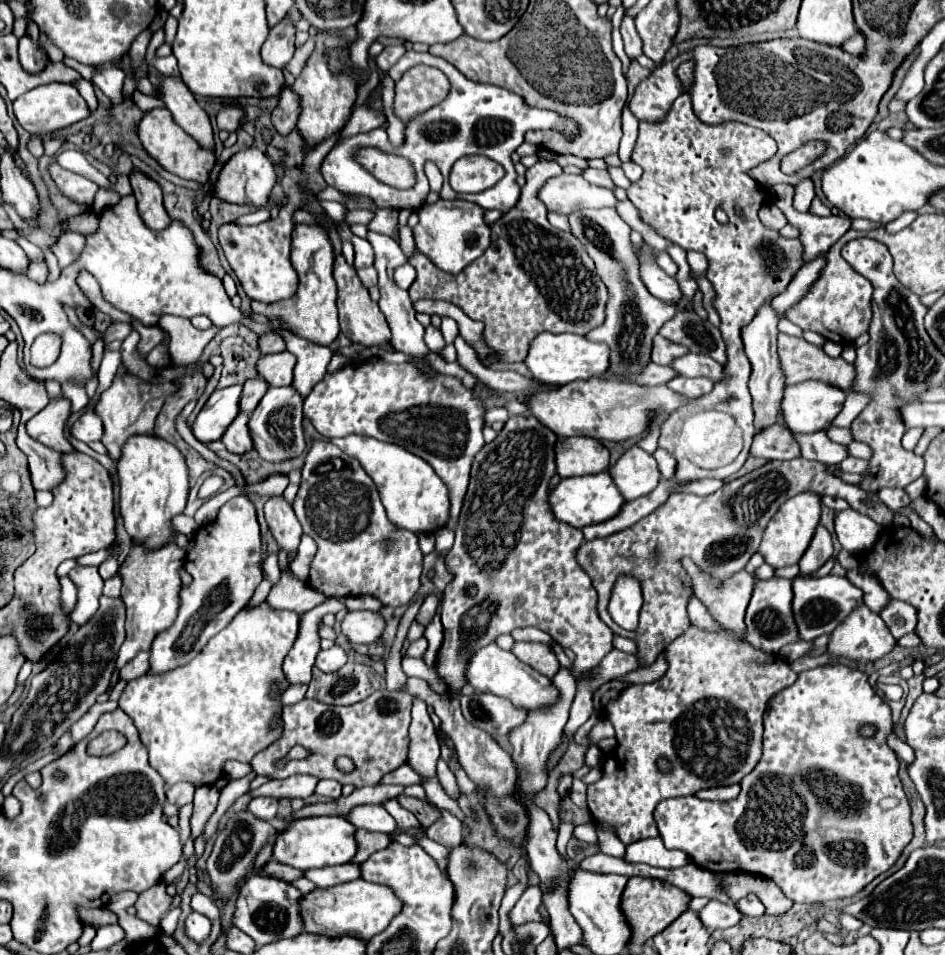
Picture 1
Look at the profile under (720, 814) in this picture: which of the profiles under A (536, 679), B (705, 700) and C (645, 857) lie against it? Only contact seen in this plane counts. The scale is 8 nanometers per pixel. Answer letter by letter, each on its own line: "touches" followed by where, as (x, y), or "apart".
A: apart
B: touches (763, 726)
C: touches (673, 848)

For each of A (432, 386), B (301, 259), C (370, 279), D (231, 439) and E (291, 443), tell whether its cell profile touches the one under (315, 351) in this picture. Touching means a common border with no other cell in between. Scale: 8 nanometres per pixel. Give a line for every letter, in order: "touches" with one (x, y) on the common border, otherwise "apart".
A: touches (315, 385)
B: touches (307, 339)
C: apart
D: apart
E: touches (297, 391)

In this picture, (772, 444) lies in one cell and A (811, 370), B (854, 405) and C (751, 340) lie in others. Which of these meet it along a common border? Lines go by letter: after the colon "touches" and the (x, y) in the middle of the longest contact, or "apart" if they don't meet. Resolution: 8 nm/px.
A: apart
B: apart
C: touches (767, 426)

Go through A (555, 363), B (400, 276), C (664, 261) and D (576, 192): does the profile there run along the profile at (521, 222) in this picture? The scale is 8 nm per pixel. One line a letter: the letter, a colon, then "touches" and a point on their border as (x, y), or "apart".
A: touches (553, 333)
B: touches (415, 271)
C: apart
D: touches (541, 187)

